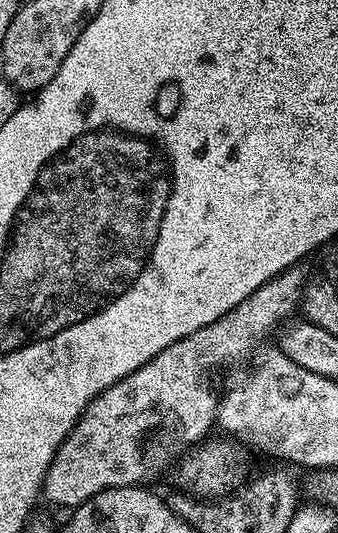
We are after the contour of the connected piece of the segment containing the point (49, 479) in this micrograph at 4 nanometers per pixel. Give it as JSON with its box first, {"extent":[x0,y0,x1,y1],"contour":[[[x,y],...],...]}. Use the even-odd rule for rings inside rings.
{"extent":[44,266,307,509],"contour":[[[295,266],[277,275],[270,283],[265,283],[258,291],[251,293],[251,297],[247,297],[235,309],[219,317],[219,321],[180,339],[135,373],[107,388],[85,410],[80,421],[73,427],[73,432],[57,450],[45,474],[44,498],[68,509],[82,507],[89,499],[106,490],[148,484],[148,479],[159,478],[173,462],[174,466],[194,447],[206,442],[211,435],[209,430],[217,423],[219,410],[219,391],[217,395],[213,388],[213,370],[243,362],[273,330],[276,332],[282,324],[298,314],[307,290],[307,280],[301,270],[300,266]]]}

